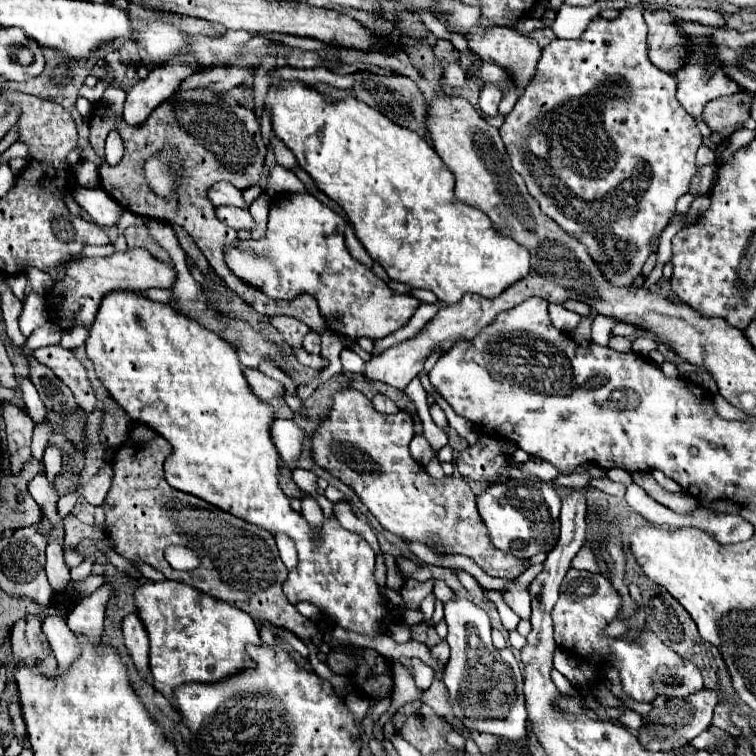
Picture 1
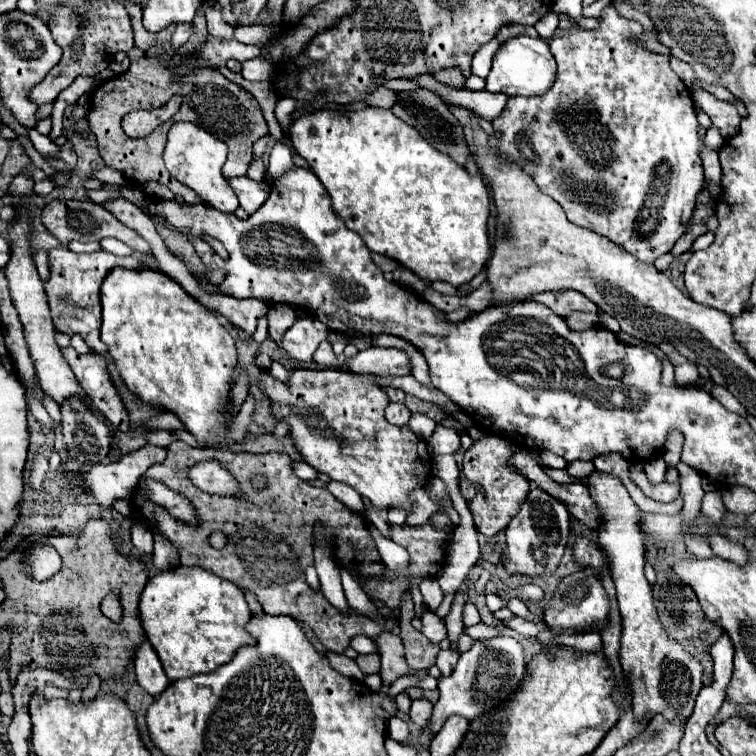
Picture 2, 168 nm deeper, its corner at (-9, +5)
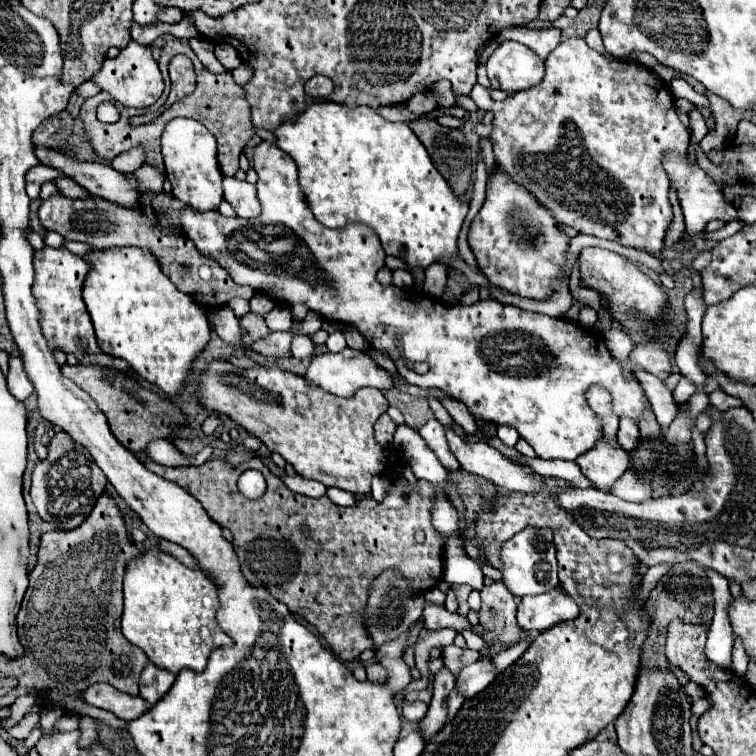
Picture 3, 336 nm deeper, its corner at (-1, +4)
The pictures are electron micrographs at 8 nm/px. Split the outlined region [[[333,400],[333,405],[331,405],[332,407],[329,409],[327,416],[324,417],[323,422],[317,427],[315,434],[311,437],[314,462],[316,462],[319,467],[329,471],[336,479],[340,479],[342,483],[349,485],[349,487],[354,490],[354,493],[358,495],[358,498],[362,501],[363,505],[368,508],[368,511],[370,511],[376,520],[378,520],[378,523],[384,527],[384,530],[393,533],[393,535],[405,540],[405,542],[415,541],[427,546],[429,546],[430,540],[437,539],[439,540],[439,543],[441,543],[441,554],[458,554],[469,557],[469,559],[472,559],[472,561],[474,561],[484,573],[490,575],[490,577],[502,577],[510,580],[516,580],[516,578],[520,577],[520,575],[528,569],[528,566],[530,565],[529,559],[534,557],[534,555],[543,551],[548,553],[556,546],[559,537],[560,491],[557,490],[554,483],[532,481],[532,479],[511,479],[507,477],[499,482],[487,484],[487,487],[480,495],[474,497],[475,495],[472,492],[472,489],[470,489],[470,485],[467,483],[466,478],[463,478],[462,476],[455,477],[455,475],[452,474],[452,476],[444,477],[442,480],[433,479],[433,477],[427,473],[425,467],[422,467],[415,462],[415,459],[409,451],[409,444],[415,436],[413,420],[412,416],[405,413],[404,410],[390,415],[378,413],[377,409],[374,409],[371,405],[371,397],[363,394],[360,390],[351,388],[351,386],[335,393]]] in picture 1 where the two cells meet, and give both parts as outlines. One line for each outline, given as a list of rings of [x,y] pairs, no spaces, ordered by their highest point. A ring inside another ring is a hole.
[[[351,386],[335,393],[333,400],[327,416],[311,437],[314,462],[329,471],[336,479],[340,479],[342,483],[349,485],[384,530],[405,542],[415,541],[427,546],[430,540],[437,539],[441,543],[441,554],[469,557],[490,577],[516,580],[528,569],[529,560],[513,557],[510,553],[495,549],[491,544],[486,526],[477,509],[476,497],[466,478],[455,477],[452,474],[442,480],[433,479],[425,467],[415,462],[409,451],[409,444],[415,436],[411,415],[404,410],[390,415],[378,413],[371,405],[371,397]]]
[[[509,477],[491,484],[476,497],[477,509],[495,549],[529,560],[540,552],[548,553],[559,537],[560,491],[556,485],[532,479]]]

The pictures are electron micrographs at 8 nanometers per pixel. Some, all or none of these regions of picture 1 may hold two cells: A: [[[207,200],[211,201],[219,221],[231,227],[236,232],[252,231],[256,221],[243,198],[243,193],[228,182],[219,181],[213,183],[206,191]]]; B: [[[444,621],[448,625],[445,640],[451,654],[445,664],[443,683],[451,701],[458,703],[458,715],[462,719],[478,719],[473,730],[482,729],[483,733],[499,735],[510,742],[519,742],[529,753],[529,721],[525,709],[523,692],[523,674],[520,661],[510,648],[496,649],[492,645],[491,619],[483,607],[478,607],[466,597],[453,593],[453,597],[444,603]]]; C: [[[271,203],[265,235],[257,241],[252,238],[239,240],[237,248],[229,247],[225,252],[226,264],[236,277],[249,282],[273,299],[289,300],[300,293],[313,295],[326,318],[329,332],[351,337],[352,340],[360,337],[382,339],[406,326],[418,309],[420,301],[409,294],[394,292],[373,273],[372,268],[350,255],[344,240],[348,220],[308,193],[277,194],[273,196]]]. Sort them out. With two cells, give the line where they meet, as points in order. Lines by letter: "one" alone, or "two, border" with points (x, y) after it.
A: two, border (247, 207), (221, 205), (215, 208)
B: one
C: one

